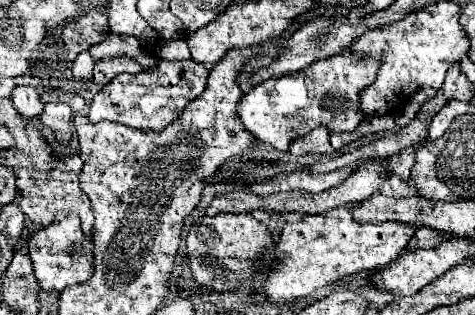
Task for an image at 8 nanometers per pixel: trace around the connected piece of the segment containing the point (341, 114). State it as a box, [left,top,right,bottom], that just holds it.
[238,52,382,152]

